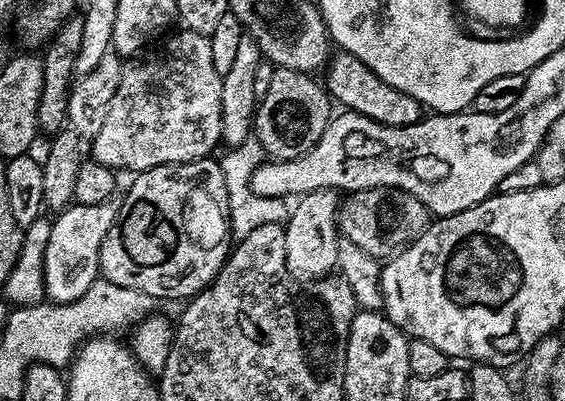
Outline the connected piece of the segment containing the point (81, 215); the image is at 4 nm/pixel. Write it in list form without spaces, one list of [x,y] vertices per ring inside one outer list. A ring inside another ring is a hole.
[[[114,198],[96,206],[71,203],[53,217],[43,264],[43,286],[47,301],[56,304],[74,302],[86,293],[92,282],[100,279],[100,246],[108,230],[112,230],[112,222],[116,222],[118,205],[119,201]]]

